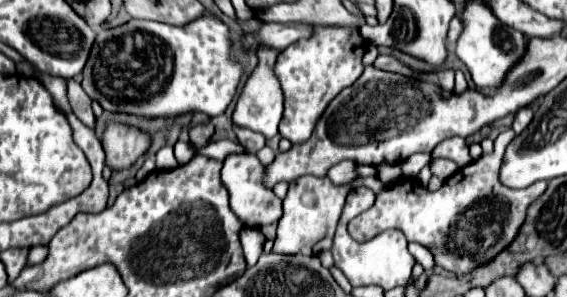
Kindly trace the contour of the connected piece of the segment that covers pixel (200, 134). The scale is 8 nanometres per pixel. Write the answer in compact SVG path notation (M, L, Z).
M209 123L209 125L203 125L203 127L193 127L193 129L189 131L189 141L191 141L191 145L193 145L195 149L205 147L205 145L209 143L213 131L215 131L215 129L213 129L211 123Z

